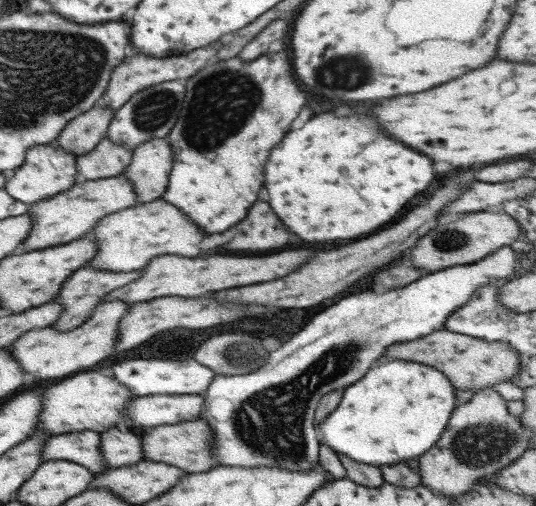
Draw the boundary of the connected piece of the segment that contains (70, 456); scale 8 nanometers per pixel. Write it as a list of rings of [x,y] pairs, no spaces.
[[[93,430],[53,435],[43,445],[42,462],[67,460],[87,468],[94,476],[106,472],[101,457],[101,433]]]

